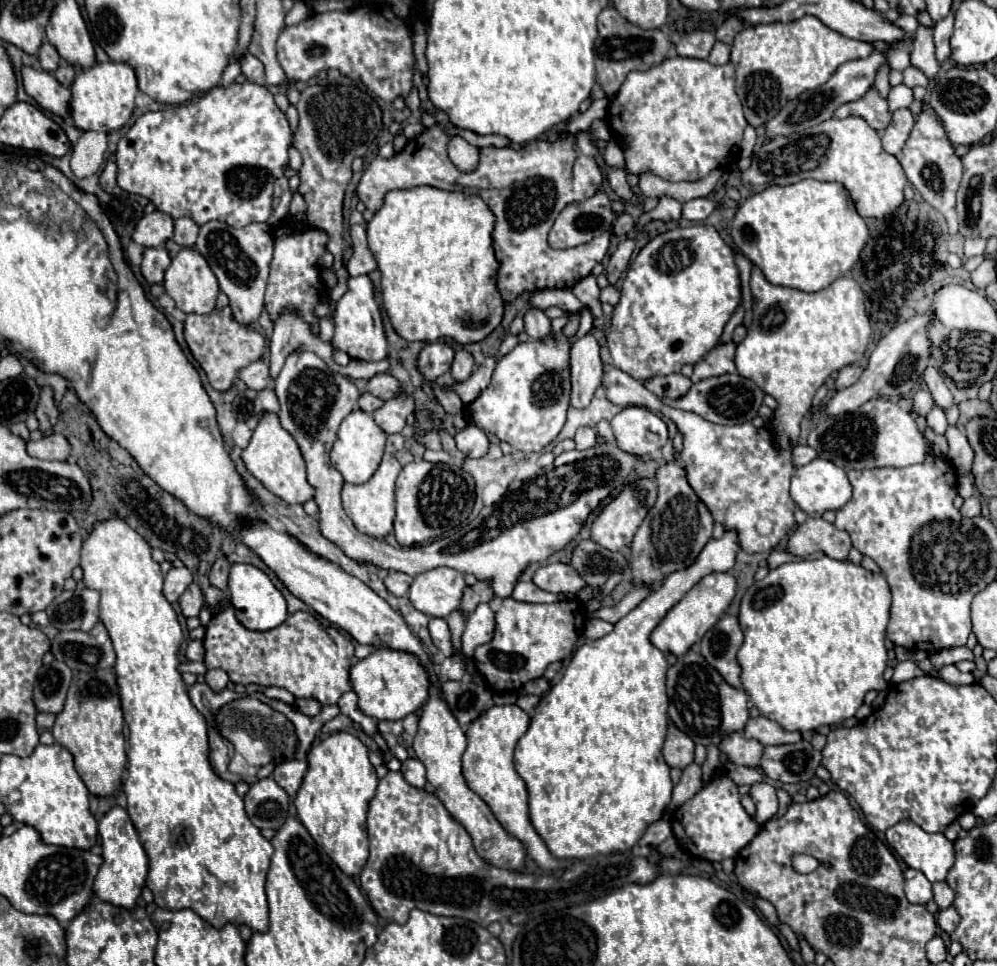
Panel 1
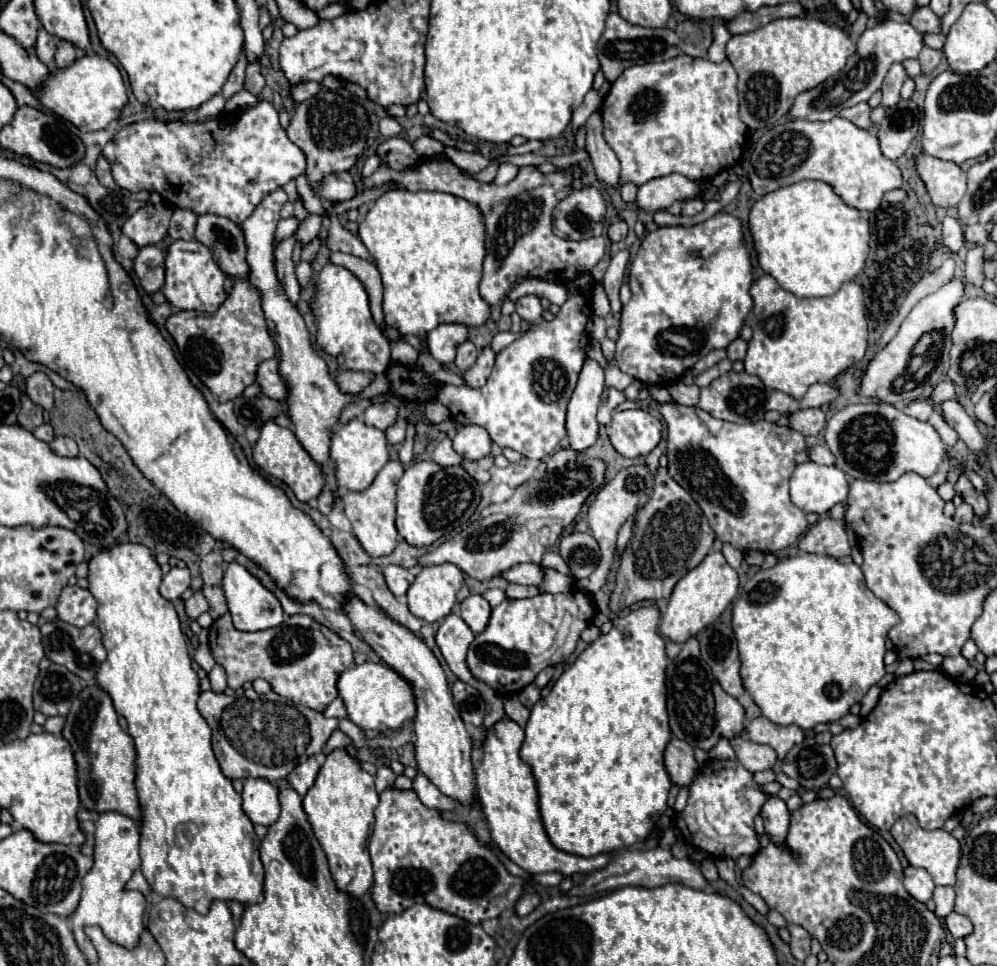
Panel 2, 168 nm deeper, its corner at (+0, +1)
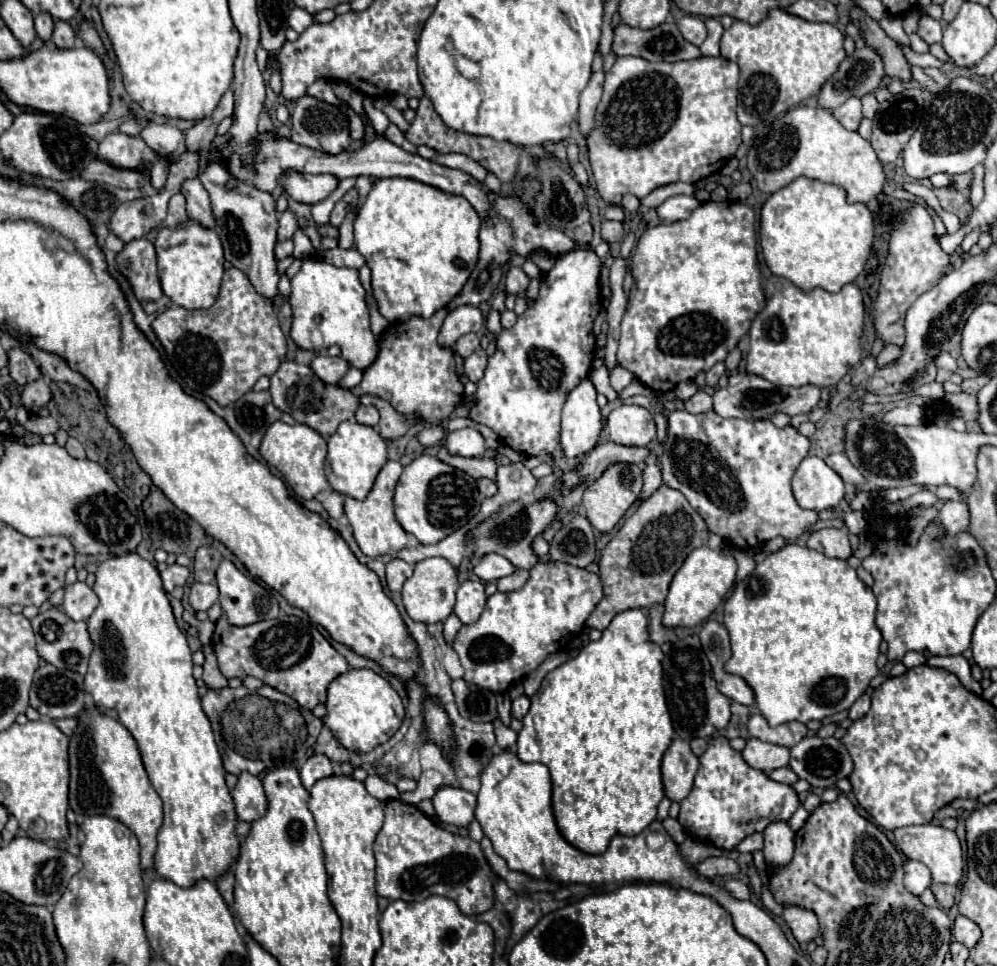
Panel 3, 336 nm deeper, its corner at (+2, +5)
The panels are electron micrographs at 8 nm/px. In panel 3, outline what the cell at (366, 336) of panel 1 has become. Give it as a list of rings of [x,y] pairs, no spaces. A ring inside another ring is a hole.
[[[305,258],[301,270],[291,278],[291,338],[303,350],[327,350],[329,346],[337,344],[341,348],[341,358],[347,360],[351,366],[365,370],[377,358],[377,336],[373,336],[369,328],[369,310],[365,304],[365,290],[359,280],[359,272],[353,268],[337,268],[323,258]],[[321,336],[321,346],[315,346],[313,338]]]

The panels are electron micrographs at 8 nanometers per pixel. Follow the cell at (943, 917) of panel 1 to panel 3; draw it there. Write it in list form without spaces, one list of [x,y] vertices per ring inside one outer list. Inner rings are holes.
[[[957,916],[955,926],[953,926],[953,936],[957,942],[961,942],[963,946],[967,946],[971,950],[981,938],[981,928],[977,928],[977,924],[971,922],[969,918]]]

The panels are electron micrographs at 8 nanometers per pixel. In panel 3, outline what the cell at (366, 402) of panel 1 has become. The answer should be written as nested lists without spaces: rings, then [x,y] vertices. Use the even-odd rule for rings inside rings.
[[[289,360],[281,362],[279,370],[271,376],[269,392],[273,396],[273,404],[281,412],[291,414],[297,422],[307,424],[309,428],[317,430],[321,436],[335,434],[337,426],[345,420],[351,420],[351,416],[355,416],[355,410],[359,408],[359,398],[353,396],[349,390],[335,388],[325,382],[321,382],[321,386],[319,386],[319,380],[317,380],[317,376],[313,376],[309,366],[301,366],[297,362],[289,362]]]

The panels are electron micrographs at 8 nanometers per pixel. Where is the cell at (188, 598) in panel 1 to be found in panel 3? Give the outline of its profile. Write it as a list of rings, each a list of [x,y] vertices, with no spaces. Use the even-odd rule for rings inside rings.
[[[195,582],[191,586],[191,594],[189,594],[189,604],[191,608],[197,612],[197,610],[209,610],[219,598],[219,592],[217,592],[217,586],[215,584],[201,584],[201,582]]]

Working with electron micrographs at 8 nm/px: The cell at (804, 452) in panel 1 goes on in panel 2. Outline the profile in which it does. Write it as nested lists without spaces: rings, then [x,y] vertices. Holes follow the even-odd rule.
[[[817,444],[809,448],[809,460],[817,462],[817,464],[835,464],[835,456],[829,452],[829,448],[825,444]]]

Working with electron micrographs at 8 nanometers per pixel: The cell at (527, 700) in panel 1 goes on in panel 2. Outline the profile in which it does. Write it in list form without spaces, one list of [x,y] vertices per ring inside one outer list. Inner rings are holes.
[[[513,694],[513,696],[507,696],[507,698],[503,700],[503,706],[505,706],[505,714],[507,714],[511,720],[519,722],[521,726],[527,724],[531,710],[529,710],[527,706],[523,706],[523,704],[517,700],[515,694]]]

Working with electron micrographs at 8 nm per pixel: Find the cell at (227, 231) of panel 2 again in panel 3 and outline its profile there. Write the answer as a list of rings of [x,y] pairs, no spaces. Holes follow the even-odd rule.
[[[189,178],[181,184],[181,194],[187,200],[187,214],[201,222],[203,226],[213,228],[213,210],[211,210],[211,202],[209,202],[209,194],[205,192],[203,184],[197,178]]]

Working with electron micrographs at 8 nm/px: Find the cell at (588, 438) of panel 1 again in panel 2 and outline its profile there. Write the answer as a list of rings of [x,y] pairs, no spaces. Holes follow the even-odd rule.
[[[587,358],[567,408],[567,436],[573,450],[587,450],[597,440],[599,424],[595,414],[603,394],[603,378],[599,362]]]

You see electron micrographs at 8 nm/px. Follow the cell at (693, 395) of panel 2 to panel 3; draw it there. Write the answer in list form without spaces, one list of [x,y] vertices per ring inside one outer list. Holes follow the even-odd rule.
[[[697,392],[693,398],[689,398],[685,402],[687,412],[691,414],[703,414],[703,412],[711,412],[713,410],[713,398],[707,392]]]

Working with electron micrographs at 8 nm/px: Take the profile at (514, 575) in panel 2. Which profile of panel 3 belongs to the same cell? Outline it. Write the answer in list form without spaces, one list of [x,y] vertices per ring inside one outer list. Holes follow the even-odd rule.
[[[485,554],[485,556],[481,556],[479,560],[477,560],[477,564],[473,566],[473,572],[483,580],[483,582],[497,582],[499,578],[503,578],[503,576],[509,576],[509,574],[513,574],[515,572],[515,566],[507,560],[507,558],[503,558],[503,556],[499,556],[499,554]]]

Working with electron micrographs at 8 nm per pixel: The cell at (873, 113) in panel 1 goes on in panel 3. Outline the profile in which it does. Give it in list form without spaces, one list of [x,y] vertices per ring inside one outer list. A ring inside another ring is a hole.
[[[849,98],[845,104],[837,106],[831,110],[833,116],[847,128],[847,130],[857,130],[863,114],[861,114],[861,100],[859,98]]]

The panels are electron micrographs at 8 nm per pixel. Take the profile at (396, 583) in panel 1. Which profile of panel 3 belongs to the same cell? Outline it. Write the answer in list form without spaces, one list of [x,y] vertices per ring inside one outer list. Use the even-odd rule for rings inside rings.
[[[393,558],[389,564],[387,564],[387,588],[391,592],[397,592],[403,588],[405,580],[413,574],[413,566],[399,560],[399,558]]]

